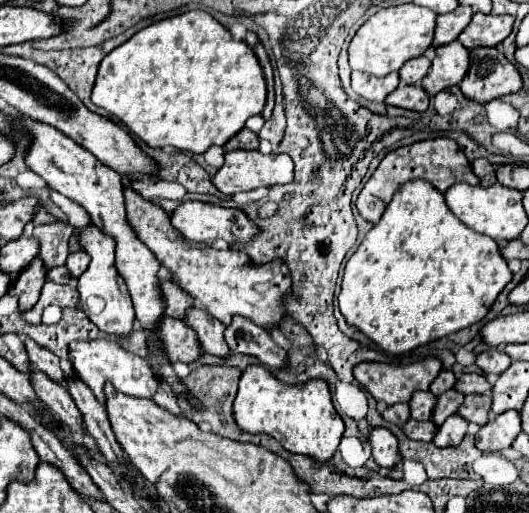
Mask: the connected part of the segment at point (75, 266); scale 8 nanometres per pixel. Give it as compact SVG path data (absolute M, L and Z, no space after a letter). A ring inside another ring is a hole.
M80 250L80 252L72 252L72 254L68 256L68 260L66 260L66 268L78 278L80 274L86 272L88 262L90 262L90 258L88 258L88 254L86 254L84 250Z

